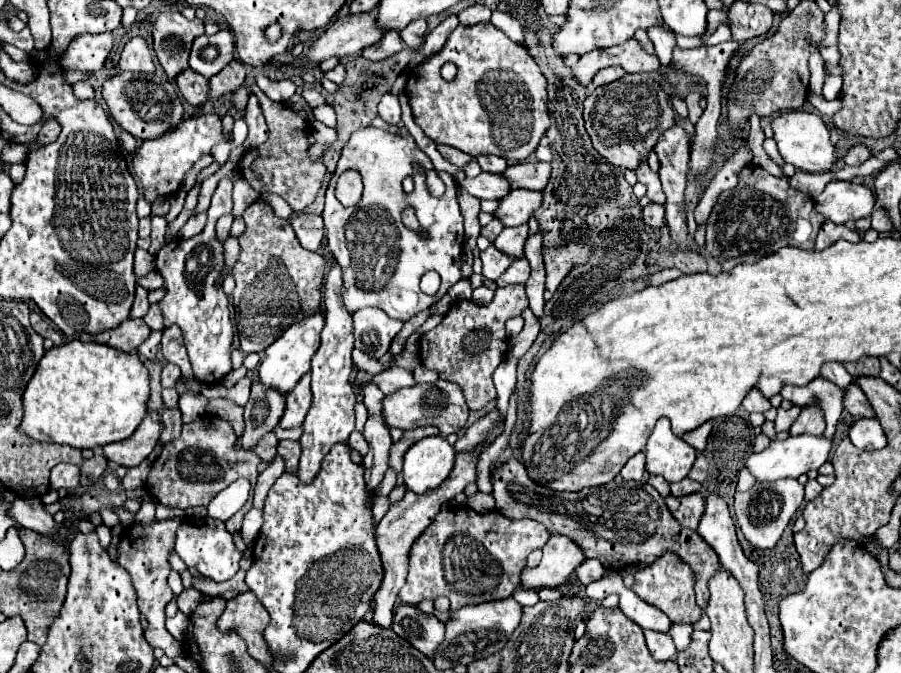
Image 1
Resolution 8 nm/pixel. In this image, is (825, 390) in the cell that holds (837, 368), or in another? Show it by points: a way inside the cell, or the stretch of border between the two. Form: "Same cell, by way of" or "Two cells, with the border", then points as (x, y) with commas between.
Two cells, with the border (820, 376), (824, 377), (825, 379), (828, 379), (829, 381), (832, 381), (833, 383), (835, 383), (836, 386), (846, 388)

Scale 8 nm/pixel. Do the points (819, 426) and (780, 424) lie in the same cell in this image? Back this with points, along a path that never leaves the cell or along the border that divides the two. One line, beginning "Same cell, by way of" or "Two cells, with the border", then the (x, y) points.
Two cells, with the border (789, 430), (791, 428), (791, 425), (793, 425), (793, 423), (797, 420), (797, 417), (799, 416), (799, 413), (801, 412), (802, 408)

